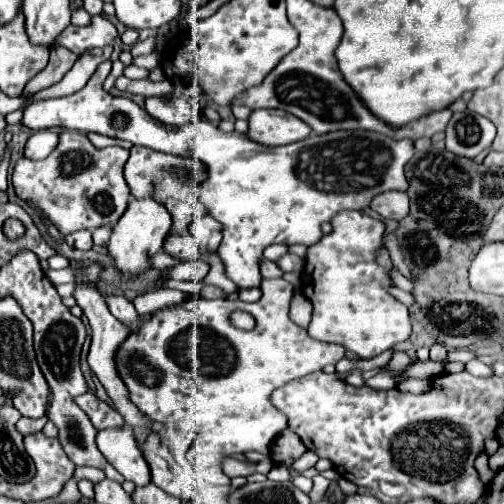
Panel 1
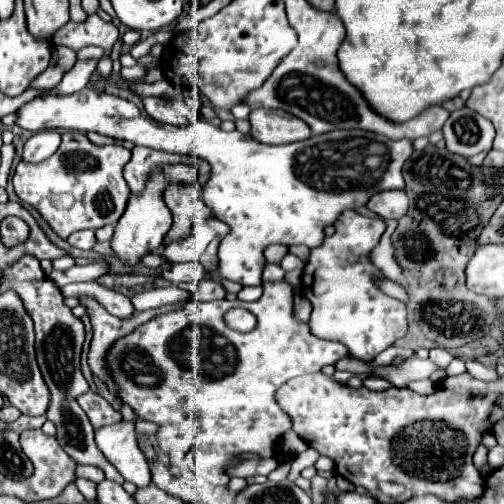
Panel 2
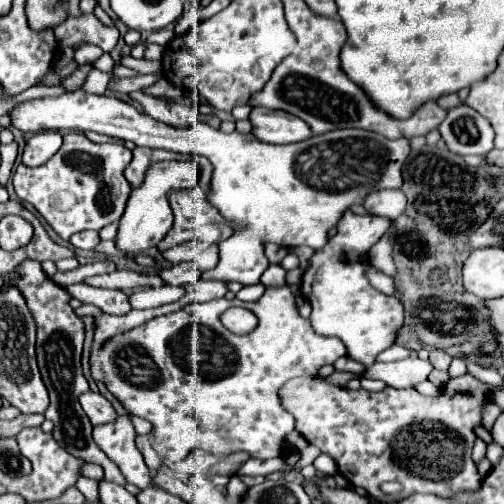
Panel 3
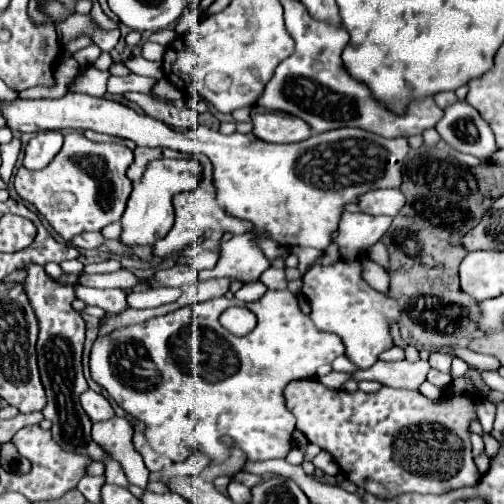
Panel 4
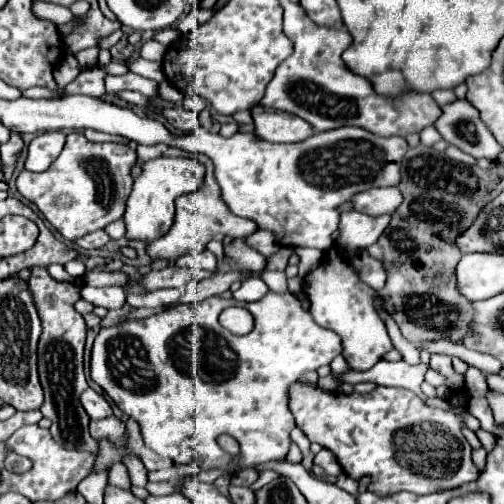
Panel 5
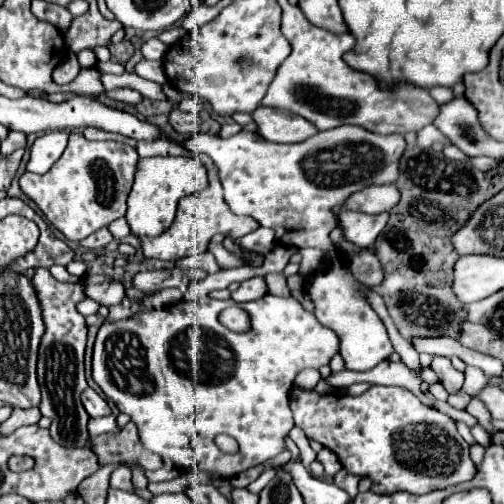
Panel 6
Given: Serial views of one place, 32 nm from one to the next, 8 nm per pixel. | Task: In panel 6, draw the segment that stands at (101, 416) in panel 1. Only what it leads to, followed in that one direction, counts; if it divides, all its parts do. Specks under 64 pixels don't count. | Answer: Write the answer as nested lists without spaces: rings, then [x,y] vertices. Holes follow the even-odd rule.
[[[86,388],[86,390],[82,392],[82,404],[84,404],[86,412],[88,412],[92,418],[108,416],[108,414],[112,412],[110,406],[108,406],[108,402],[106,402],[100,394],[96,394],[92,388]]]

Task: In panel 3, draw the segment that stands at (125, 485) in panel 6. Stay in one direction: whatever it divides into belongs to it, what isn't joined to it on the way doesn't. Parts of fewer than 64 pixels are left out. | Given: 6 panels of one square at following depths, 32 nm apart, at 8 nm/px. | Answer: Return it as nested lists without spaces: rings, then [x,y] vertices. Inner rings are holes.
[[[24,260],[20,266],[14,268],[18,274],[18,280],[12,280],[8,286],[14,286],[24,296],[34,320],[36,320],[36,352],[38,352],[38,366],[40,374],[46,382],[46,388],[50,392],[50,406],[44,412],[48,420],[54,422],[54,438],[56,442],[72,456],[82,458],[84,462],[92,462],[104,468],[106,480],[116,484],[126,484],[122,472],[114,462],[104,456],[104,452],[96,446],[92,440],[92,424],[88,416],[84,416],[84,410],[78,402],[78,396],[88,390],[88,382],[82,376],[80,366],[80,354],[82,354],[82,342],[84,342],[84,322],[74,314],[74,310],[68,304],[68,294],[64,288],[54,284],[42,270],[42,266],[36,260]]]

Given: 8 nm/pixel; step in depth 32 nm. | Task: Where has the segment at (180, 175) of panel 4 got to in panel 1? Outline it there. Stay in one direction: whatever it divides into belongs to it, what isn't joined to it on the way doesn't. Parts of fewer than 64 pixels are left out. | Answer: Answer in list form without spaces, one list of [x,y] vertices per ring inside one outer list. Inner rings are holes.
[[[132,198],[128,204],[128,210],[114,226],[112,238],[106,244],[106,250],[108,250],[108,256],[112,258],[114,268],[120,270],[122,276],[126,278],[140,276],[146,270],[150,270],[150,258],[162,248],[170,228],[172,228],[172,220],[170,220],[170,214],[164,210],[164,206],[160,206],[152,198],[144,198],[144,200]]]

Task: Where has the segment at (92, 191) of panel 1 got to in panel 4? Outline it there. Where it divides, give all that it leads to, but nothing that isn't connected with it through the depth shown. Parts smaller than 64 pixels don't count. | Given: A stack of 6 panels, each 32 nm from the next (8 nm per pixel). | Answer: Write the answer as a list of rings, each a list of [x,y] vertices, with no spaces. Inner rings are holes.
[[[70,132],[48,168],[28,170],[20,166],[14,176],[14,188],[22,200],[34,204],[48,224],[70,242],[76,234],[102,230],[120,220],[132,192],[132,182],[126,178],[126,168],[132,160],[134,154],[124,144],[96,144],[82,132]]]

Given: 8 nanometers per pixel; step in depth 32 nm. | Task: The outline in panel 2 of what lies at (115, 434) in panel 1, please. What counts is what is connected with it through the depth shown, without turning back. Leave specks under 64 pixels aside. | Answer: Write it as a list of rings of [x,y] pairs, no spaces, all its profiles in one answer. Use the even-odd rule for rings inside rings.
[[[122,420],[114,426],[96,430],[96,444],[110,464],[114,464],[114,468],[124,476],[124,480],[136,484],[138,488],[150,484],[150,466],[138,448],[132,422]]]

